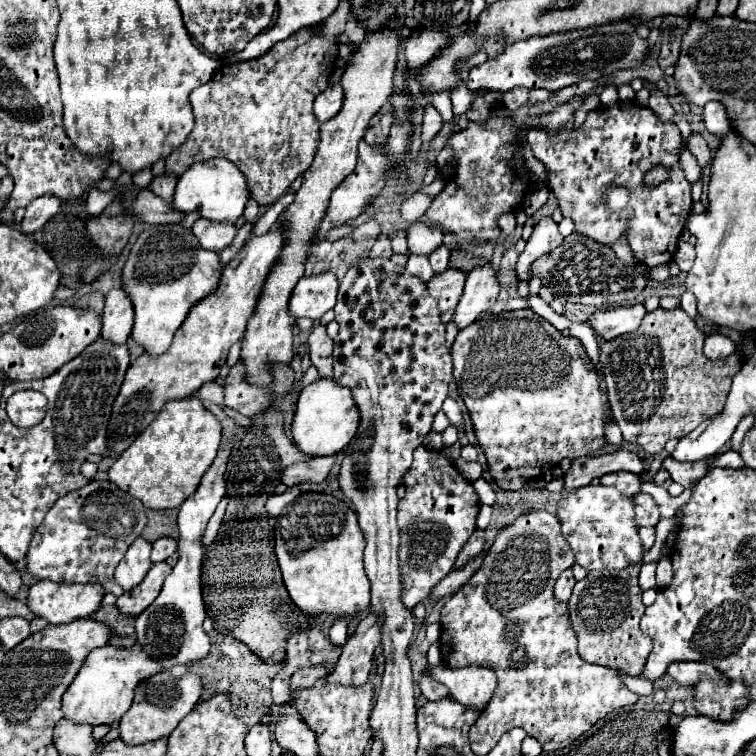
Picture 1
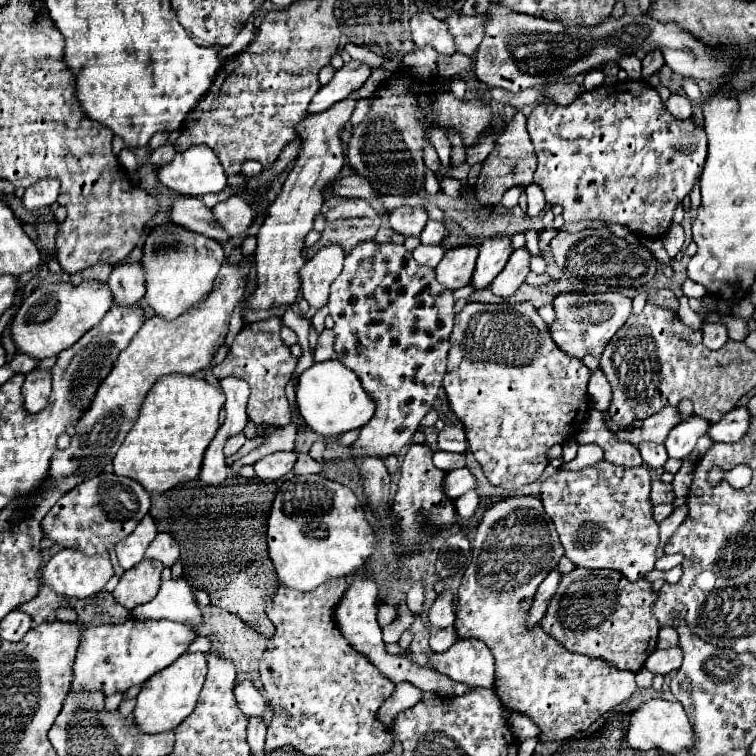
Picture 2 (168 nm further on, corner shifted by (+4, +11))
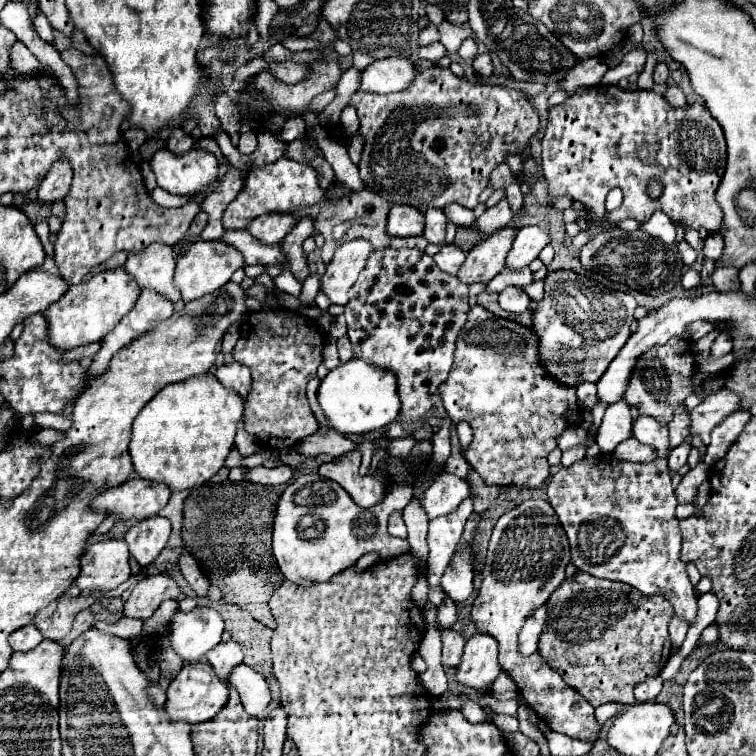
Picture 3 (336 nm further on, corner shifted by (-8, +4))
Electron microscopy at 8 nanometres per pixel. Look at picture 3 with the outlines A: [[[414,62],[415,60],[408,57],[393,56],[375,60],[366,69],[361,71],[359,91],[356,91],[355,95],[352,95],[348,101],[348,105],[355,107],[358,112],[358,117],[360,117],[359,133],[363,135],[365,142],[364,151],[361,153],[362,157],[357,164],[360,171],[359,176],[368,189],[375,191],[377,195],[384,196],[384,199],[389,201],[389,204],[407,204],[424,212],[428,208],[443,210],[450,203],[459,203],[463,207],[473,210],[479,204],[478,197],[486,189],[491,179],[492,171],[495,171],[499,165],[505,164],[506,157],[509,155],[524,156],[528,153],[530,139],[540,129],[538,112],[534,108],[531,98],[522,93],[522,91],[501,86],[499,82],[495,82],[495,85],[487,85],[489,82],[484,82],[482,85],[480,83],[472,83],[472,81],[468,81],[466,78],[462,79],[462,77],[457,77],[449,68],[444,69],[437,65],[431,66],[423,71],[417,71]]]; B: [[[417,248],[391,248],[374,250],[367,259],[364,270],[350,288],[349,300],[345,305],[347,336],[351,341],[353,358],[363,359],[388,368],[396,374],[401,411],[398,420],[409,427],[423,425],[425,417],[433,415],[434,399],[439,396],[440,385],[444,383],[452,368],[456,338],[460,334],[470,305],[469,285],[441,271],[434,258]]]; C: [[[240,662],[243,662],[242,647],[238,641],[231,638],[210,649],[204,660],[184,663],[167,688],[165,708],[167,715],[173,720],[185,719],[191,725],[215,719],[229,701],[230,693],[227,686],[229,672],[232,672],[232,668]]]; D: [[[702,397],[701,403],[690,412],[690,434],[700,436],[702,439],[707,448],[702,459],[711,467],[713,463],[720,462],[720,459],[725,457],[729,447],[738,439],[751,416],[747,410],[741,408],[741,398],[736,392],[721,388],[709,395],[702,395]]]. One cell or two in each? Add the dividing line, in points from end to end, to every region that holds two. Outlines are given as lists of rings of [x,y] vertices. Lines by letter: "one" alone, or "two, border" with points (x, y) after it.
A: two, border (419, 71), (402, 90), (386, 93), (359, 90)
B: one
C: two, border (203, 660), (212, 667), (215, 674), (226, 684)
D: two, border (741, 408), (727, 414), (713, 428), (707, 448)

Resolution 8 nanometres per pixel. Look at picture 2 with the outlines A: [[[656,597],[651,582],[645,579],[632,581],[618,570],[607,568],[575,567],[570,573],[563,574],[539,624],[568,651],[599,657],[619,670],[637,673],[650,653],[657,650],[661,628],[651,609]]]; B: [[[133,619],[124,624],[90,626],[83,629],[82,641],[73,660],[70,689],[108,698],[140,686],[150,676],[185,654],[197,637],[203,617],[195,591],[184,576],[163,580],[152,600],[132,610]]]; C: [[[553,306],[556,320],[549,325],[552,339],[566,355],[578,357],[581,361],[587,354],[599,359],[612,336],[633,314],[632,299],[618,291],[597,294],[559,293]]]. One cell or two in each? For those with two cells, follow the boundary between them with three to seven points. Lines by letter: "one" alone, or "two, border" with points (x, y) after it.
A: one
B: two, border (133, 619), (141, 621), (152, 619), (170, 620), (182, 623), (196, 631)
C: one

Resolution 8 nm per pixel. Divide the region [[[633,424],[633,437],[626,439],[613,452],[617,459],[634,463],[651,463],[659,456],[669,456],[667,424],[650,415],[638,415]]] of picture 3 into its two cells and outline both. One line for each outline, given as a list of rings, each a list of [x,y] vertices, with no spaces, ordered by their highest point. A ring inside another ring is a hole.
[[[638,415],[633,424],[633,437],[640,443],[656,448],[659,456],[669,456],[667,424],[659,423],[650,415]]]
[[[630,437],[623,443],[620,443],[613,454],[617,459],[634,463],[651,463],[651,461],[659,457],[656,448],[640,443],[634,437]]]

